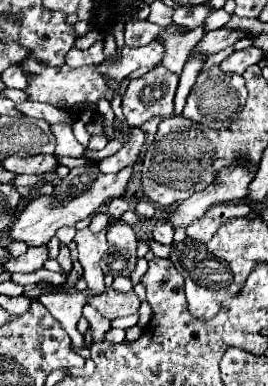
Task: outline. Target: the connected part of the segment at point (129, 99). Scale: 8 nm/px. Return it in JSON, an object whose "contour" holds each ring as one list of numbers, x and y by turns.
{"contour":[[163,65,153,67,139,79,131,79,123,97,125,123,129,127,139,127,153,115,171,117,177,85,179,75,171,73]]}

